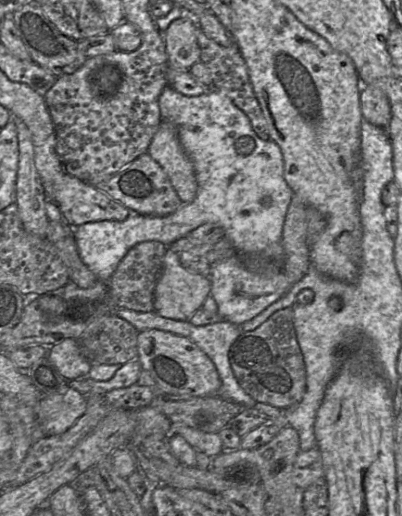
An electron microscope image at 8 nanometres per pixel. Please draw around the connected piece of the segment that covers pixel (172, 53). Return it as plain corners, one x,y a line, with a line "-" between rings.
180,17
173,20
164,31
168,55
167,74
173,70
188,72
200,61
198,26
190,19

